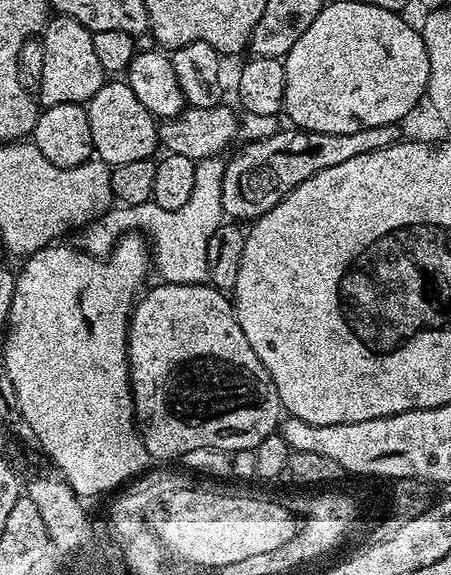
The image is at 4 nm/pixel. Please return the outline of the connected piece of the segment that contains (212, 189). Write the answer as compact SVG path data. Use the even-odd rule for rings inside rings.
M222 158L200 159L196 162L197 177L193 181L193 193L189 196L189 201L181 205L181 209L161 209L156 203L142 203L132 207L122 205L112 206L110 211L106 211L100 219L94 219L82 228L78 246L86 251L88 255L98 255L100 257L110 256L115 250L116 243L120 238L128 233L139 232L145 236L150 250L153 252L153 267L159 270L158 278L164 283L207 283L209 273L209 237L217 233L220 223L224 222L223 202L221 193L223 192L223 169L225 163Z

